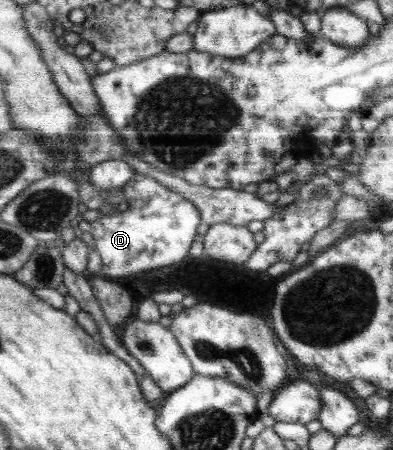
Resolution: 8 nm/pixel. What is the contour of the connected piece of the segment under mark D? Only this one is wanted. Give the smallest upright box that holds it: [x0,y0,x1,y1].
[78,171,202,282]

